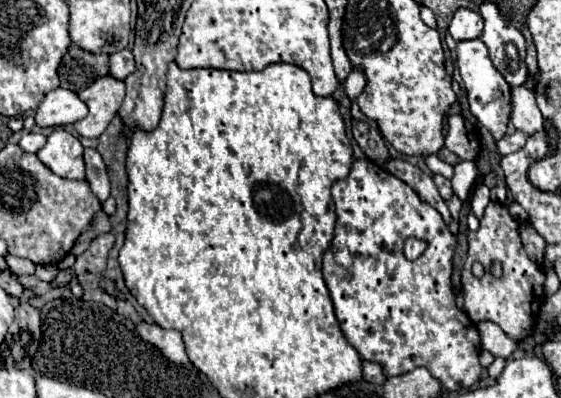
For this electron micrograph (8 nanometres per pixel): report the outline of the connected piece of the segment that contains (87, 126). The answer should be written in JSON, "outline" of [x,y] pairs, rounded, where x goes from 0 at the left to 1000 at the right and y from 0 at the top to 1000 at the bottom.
{"outline":[[[182,191],[164,216],[146,226],[139,241],[157,266],[157,291],[132,307],[135,332],[150,347],[175,347],[217,266],[221,231],[221,206],[200,191]]]}

